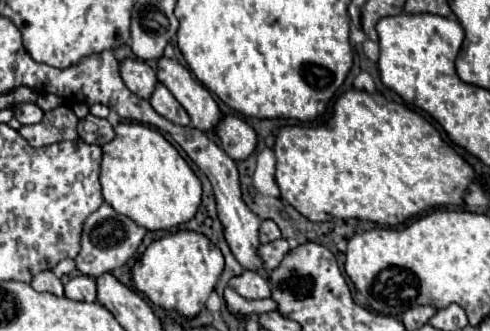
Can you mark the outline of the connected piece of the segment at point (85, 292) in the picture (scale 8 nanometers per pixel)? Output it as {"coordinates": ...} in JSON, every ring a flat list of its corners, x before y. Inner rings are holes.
{"coordinates":[[73,276,67,284,65,284,65,296,71,300,79,300,79,302,95,302,97,300,97,292,95,292,95,280,89,276]]}

